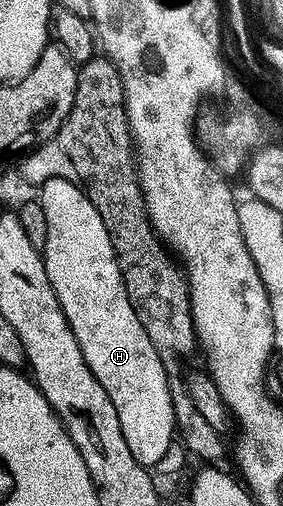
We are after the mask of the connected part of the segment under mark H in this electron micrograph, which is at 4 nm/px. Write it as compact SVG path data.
M64 179L48 180L41 186L40 193L40 202L49 225L43 255L51 286L79 341L87 366L102 387L106 387L106 395L110 395L110 403L114 403L114 411L118 411L118 423L122 423L122 435L126 435L126 447L130 447L130 455L134 455L134 459L138 459L138 463L142 463L145 469L155 470L155 465L167 459L172 449L172 440L175 442L178 437L172 381L164 361L126 295L125 280L122 279L109 232L98 209L90 203L88 194L79 184Z

